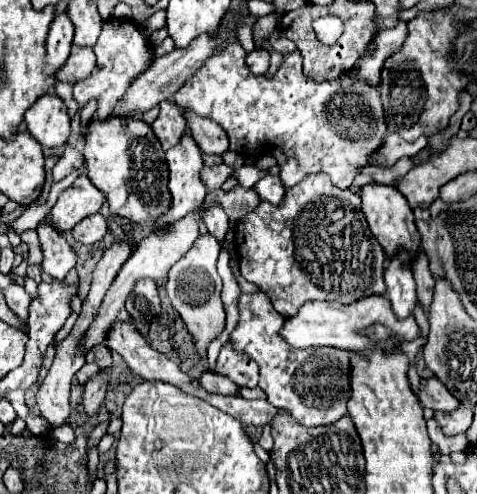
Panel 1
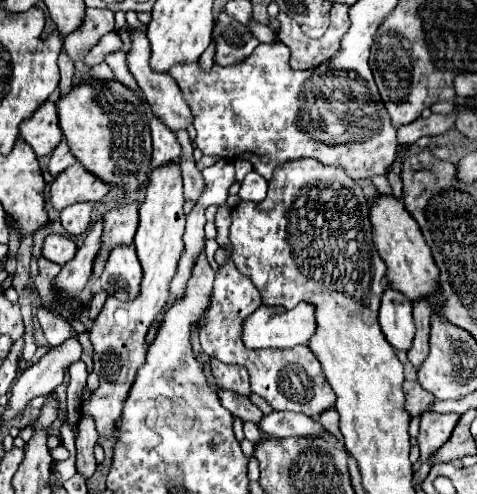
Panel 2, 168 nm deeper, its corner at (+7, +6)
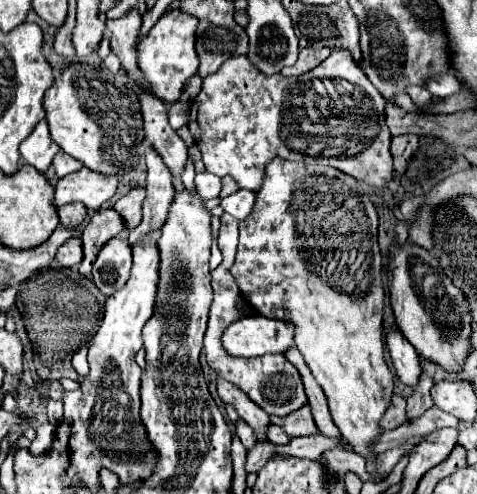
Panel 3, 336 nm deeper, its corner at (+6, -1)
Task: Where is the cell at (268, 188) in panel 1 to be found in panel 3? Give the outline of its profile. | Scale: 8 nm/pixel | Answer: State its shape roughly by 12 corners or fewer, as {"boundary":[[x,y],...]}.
{"boundary":[[239,189],[221,207],[235,219],[245,219],[257,201],[255,191]]}

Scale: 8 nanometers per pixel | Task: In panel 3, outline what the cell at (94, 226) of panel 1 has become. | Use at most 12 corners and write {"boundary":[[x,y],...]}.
{"boundary":[[83,203],[59,207],[63,227],[77,229],[87,219]]}

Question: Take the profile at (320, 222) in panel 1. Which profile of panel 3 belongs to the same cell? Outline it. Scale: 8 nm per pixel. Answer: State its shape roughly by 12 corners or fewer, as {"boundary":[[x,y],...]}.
{"boundary":[[273,159],[231,273],[357,455],[383,433],[377,211]]}

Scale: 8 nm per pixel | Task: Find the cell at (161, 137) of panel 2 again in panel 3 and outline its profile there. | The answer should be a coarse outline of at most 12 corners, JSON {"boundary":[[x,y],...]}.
{"boundary":[[145,149],[147,197],[133,245],[161,227],[175,199],[173,175],[161,155]]}

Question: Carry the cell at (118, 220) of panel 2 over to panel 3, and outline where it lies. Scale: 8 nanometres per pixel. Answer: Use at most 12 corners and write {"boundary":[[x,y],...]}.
{"boundary":[[135,187],[113,209],[125,219],[127,231],[141,223],[145,187]]}

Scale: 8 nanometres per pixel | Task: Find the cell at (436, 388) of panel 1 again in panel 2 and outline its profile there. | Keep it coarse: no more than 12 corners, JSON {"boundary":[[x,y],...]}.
{"boundary":[[404,382],[404,410],[410,416],[422,414],[434,398],[418,386]]}

